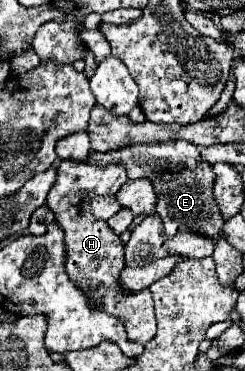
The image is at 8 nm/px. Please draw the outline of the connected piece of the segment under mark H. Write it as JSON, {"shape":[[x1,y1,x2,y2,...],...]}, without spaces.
{"shape":[[62,161,58,167,58,179,52,185,46,205,56,215,58,225,66,235,66,273,74,279,82,289,92,289,102,311,122,317,126,325,126,333,130,341,148,343,156,333,156,319,154,319,154,305,152,293,144,289,142,293,132,293,130,297,122,297,118,293,118,273,126,267,124,265,124,245,118,235,102,219,94,219,90,211,90,197,94,195,108,195,118,193,118,189,128,181,126,169,120,165,110,165,106,169,96,169,94,165]]}

